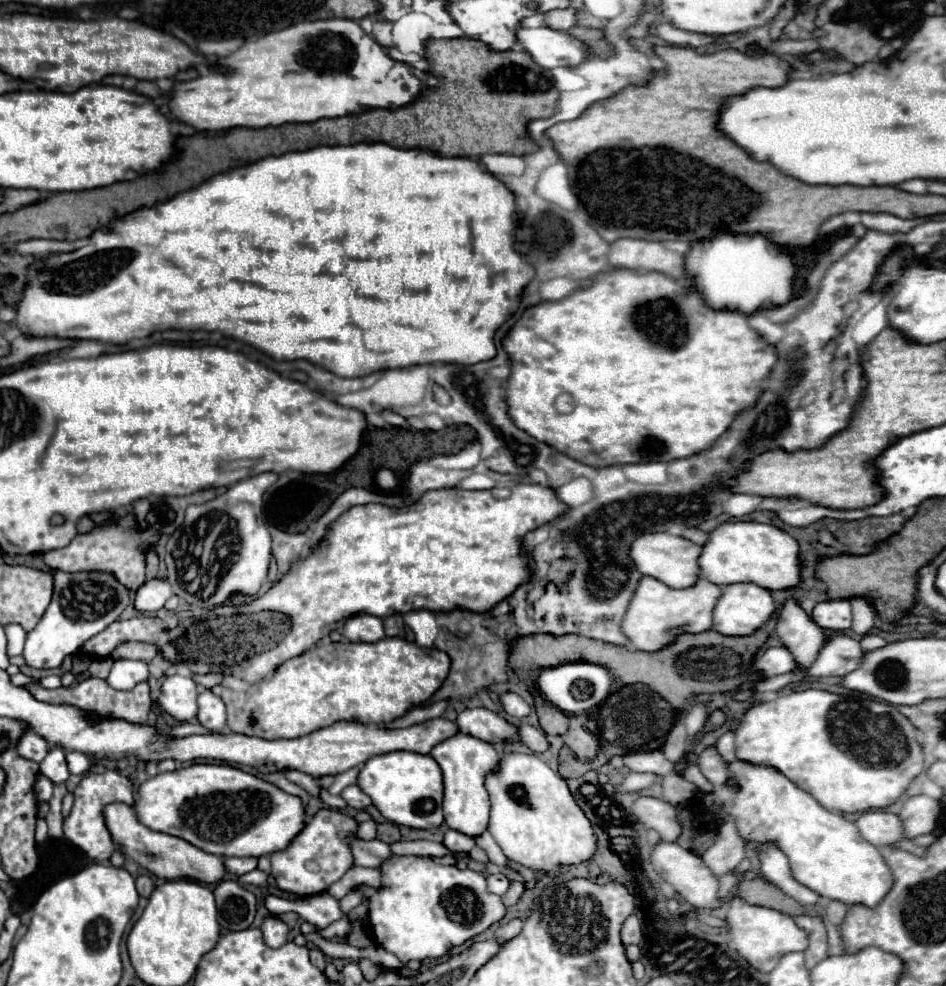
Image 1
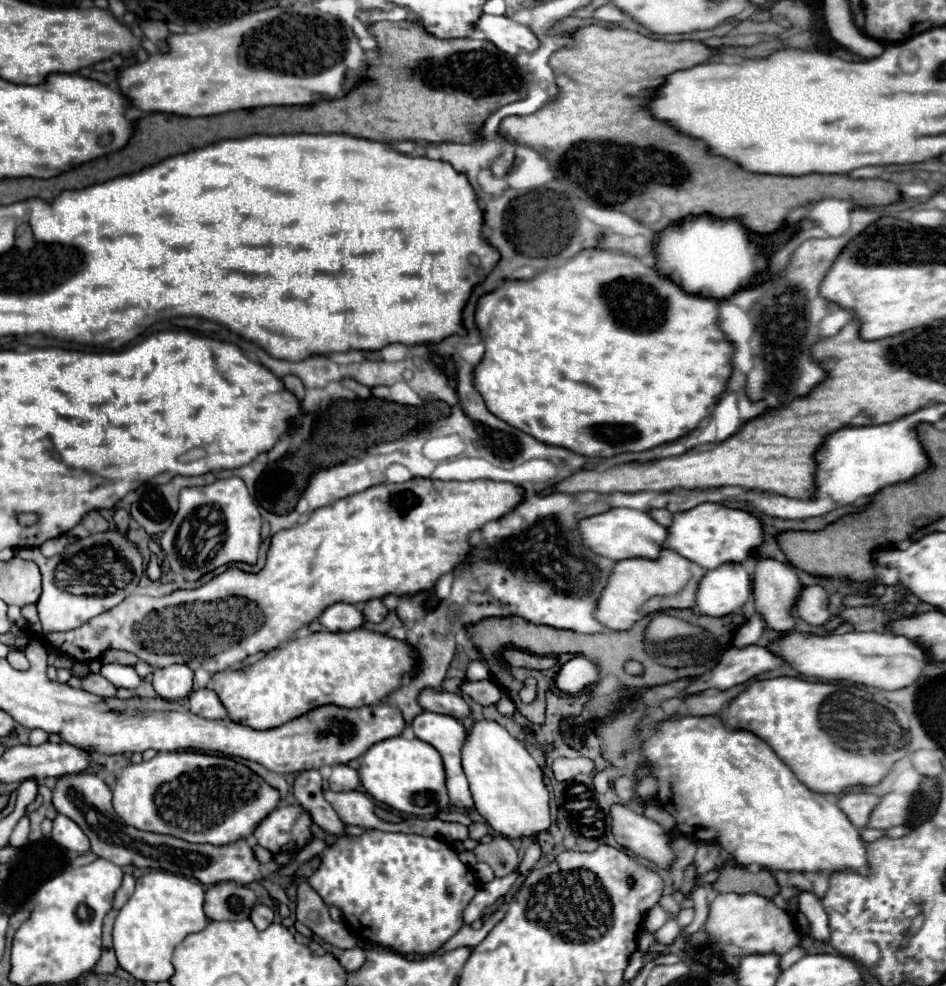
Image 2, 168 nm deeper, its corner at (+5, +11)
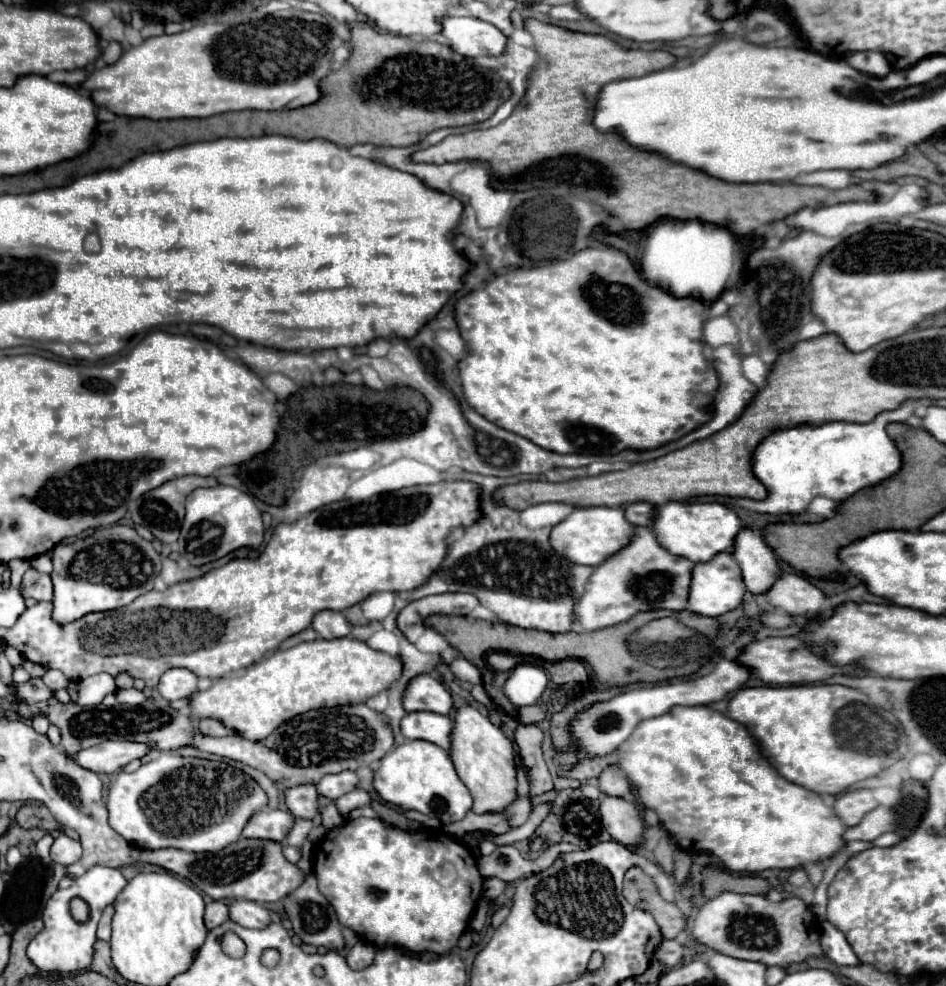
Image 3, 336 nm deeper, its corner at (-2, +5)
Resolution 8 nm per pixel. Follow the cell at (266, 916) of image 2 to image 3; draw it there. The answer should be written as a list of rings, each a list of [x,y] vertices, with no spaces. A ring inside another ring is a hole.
[[[245,899],[229,903],[229,919],[251,929],[263,929],[267,923],[271,923],[269,911],[263,905]]]

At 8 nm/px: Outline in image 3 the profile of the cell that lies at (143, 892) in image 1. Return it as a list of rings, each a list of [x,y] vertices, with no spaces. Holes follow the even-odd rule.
[[[109,905],[101,915],[101,921],[97,927],[97,939],[109,941],[109,937],[111,937],[111,915],[113,915],[113,905]]]

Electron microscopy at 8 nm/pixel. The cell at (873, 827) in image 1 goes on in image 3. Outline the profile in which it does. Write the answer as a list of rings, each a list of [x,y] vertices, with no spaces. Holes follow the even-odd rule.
[[[855,789],[839,795],[833,805],[833,811],[843,821],[843,825],[853,827],[855,823],[859,823],[859,819],[863,819],[867,811],[875,807],[877,807],[877,801],[873,799],[871,789]]]

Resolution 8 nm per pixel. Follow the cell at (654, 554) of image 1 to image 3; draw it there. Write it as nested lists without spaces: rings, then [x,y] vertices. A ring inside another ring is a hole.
[[[587,507],[587,509],[575,509],[571,515],[567,515],[563,521],[559,521],[549,535],[549,545],[553,551],[571,563],[577,565],[599,565],[607,555],[613,555],[631,539],[631,523],[623,519],[623,511],[617,507]]]

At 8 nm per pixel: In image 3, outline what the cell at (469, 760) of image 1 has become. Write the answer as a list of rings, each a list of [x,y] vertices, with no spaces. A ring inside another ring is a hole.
[[[431,711],[407,713],[401,719],[401,735],[405,739],[431,741],[447,751],[449,735],[451,735],[451,717]]]

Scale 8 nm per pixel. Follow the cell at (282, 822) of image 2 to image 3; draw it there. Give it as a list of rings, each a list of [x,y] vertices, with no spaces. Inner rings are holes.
[[[261,809],[249,817],[247,825],[241,831],[241,837],[285,841],[291,827],[293,827],[293,815],[289,811]]]

